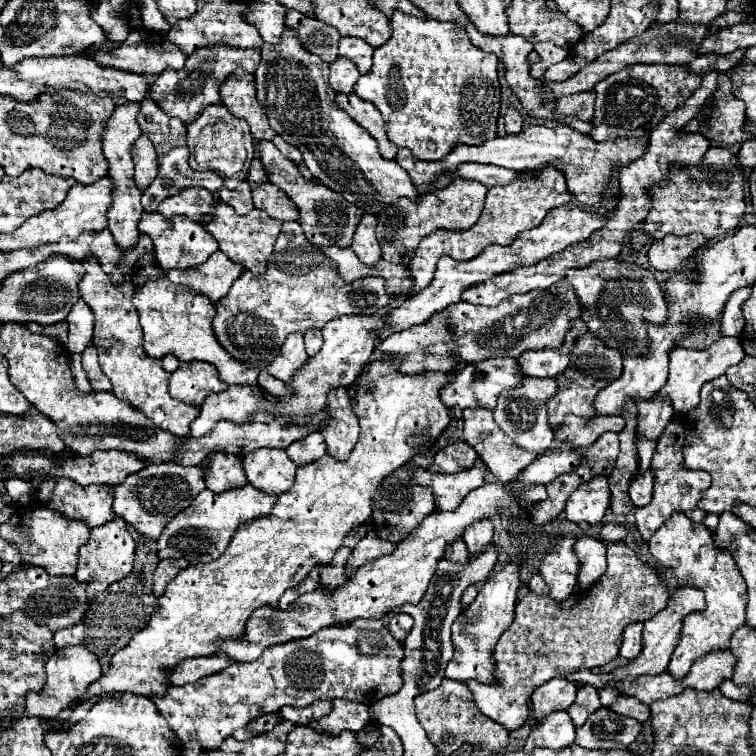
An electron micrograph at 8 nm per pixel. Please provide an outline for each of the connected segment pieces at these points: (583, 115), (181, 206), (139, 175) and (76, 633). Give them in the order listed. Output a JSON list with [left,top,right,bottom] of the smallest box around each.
[[556,89,596,121],[158,187,216,223],[132,135,158,189],[54,625,84,649]]

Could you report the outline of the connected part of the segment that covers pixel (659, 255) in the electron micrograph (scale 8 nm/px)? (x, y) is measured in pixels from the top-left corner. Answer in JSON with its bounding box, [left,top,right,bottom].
[648,233,710,273]

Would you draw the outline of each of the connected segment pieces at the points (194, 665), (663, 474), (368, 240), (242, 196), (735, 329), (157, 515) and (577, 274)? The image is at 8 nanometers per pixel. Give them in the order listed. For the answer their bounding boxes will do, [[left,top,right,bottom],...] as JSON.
[[170,653,236,685],[636,423,710,541],[352,215,380,265],[218,181,254,215],[720,289,750,337],[112,463,206,539],[568,261,666,355]]

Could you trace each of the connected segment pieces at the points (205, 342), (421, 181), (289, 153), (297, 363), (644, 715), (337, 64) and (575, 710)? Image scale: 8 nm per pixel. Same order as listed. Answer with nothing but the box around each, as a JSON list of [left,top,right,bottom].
[[134,277,258,385],[396,125,648,209],[272,137,302,163],[266,333,308,383],[608,695,650,723],[330,57,360,93],[568,685,600,727]]

